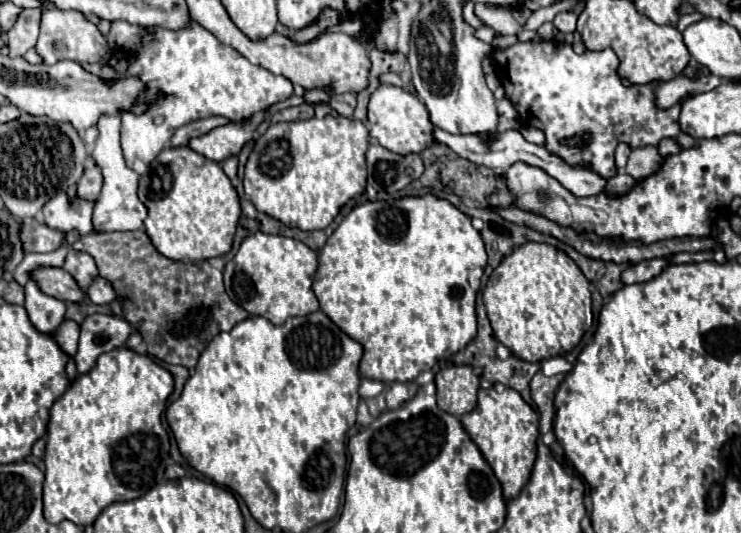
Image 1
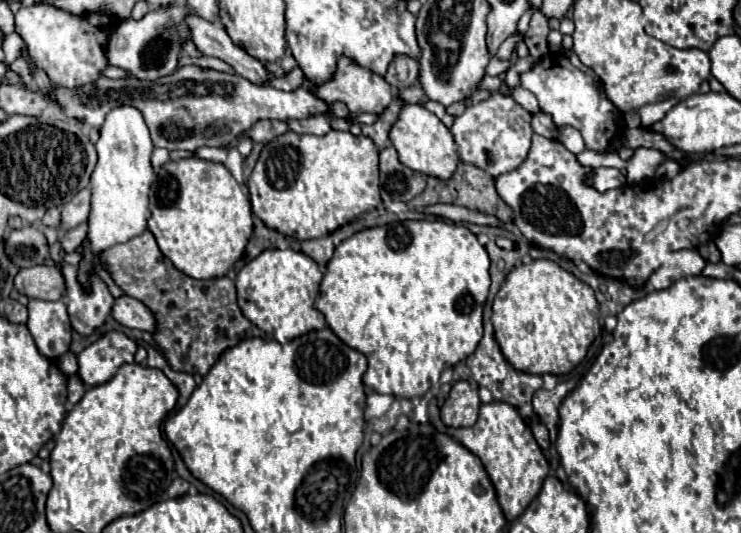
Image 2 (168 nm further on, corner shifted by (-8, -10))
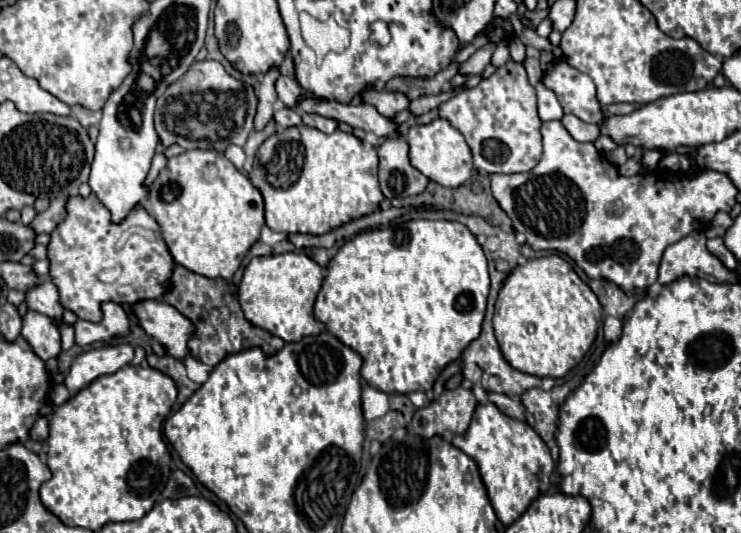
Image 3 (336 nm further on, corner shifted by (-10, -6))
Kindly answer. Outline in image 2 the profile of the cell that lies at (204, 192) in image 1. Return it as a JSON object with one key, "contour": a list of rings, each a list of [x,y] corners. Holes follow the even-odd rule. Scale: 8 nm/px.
{"contour":[[[189,157],[179,161],[169,161],[157,171],[157,179],[149,193],[149,231],[155,235],[161,253],[171,259],[171,263],[185,275],[193,279],[213,279],[223,277],[235,261],[243,255],[245,245],[253,231],[253,213],[249,197],[243,187],[233,179],[233,175],[221,163],[211,163],[205,159]]]}

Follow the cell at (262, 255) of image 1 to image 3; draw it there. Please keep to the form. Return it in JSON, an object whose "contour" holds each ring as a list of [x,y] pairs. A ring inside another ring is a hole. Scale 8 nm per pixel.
{"contour":[[[305,253],[255,257],[245,267],[239,283],[239,305],[249,323],[281,337],[285,343],[295,343],[307,335],[321,335],[325,331],[325,325],[313,317],[313,303],[321,283],[321,267]]]}

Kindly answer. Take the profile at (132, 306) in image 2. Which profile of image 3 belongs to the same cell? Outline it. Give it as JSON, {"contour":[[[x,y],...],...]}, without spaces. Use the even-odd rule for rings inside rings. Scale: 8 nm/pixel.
{"contour":[[[145,301],[131,307],[139,317],[139,325],[147,335],[165,345],[167,353],[175,359],[189,355],[187,341],[195,333],[195,325],[165,301]]]}

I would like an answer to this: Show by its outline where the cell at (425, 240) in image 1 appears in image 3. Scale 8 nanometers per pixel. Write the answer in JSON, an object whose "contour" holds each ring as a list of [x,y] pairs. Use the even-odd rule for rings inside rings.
{"contour":[[[411,219],[399,225],[391,225],[385,229],[369,229],[369,231],[361,231],[357,233],[351,241],[347,241],[337,255],[329,261],[327,265],[327,275],[323,279],[323,287],[317,295],[315,301],[315,319],[319,319],[321,323],[327,325],[327,329],[347,347],[351,347],[353,351],[357,351],[363,357],[363,365],[361,365],[361,377],[375,389],[383,391],[383,393],[413,393],[413,391],[431,391],[433,383],[437,379],[437,375],[441,373],[441,369],[445,365],[449,365],[451,361],[459,359],[461,353],[465,351],[465,347],[479,335],[481,331],[481,323],[483,323],[483,315],[485,315],[485,307],[487,307],[487,295],[489,295],[489,273],[487,273],[487,259],[485,253],[481,249],[481,245],[477,243],[477,239],[473,237],[473,233],[461,225],[461,223],[453,223],[453,221],[427,221],[427,219]]]}

